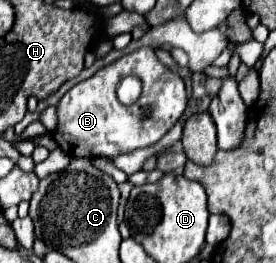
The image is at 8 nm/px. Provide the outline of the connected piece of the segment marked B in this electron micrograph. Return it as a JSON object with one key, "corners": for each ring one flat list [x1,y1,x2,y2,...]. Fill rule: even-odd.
{"corners":[[138,47,132,53,122,55,114,63,98,69,90,79,76,83,56,105,58,125,54,129,54,141,68,157,116,157,132,153,142,147,150,147,160,141,180,119,188,103,184,79,158,61,152,47],[134,75,142,81,142,95,134,105,122,105,116,97,118,83]]}

